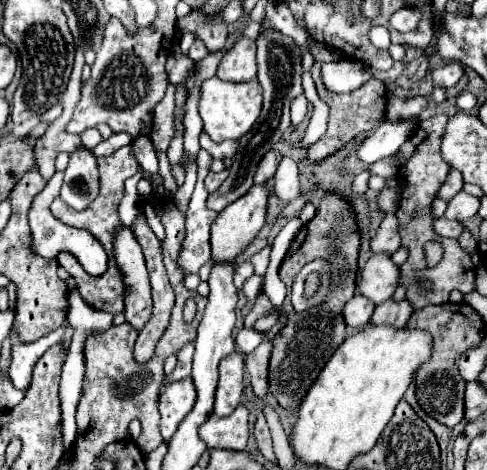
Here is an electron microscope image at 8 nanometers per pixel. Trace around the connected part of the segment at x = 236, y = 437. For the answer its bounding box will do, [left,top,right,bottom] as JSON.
[200,405,248,451]

